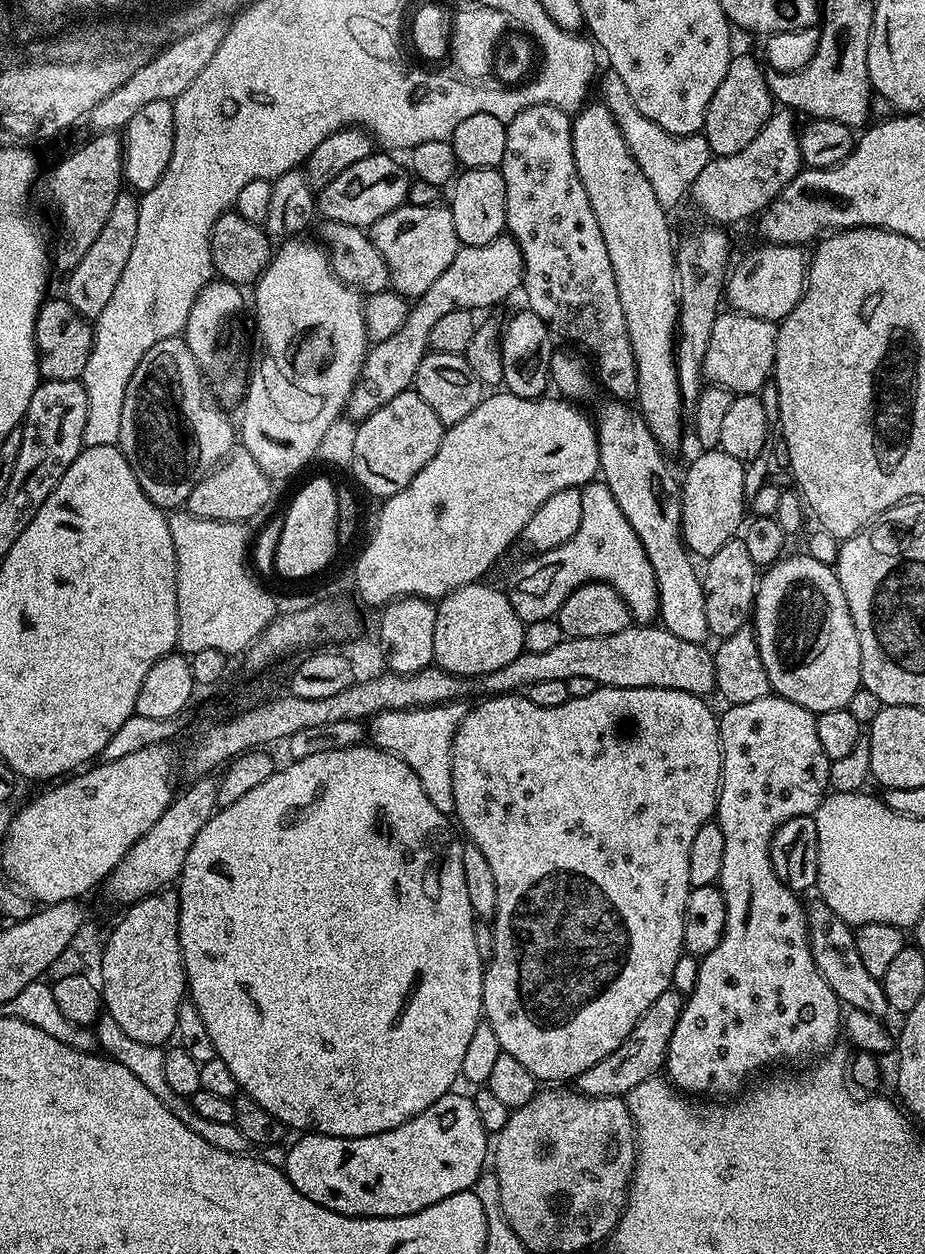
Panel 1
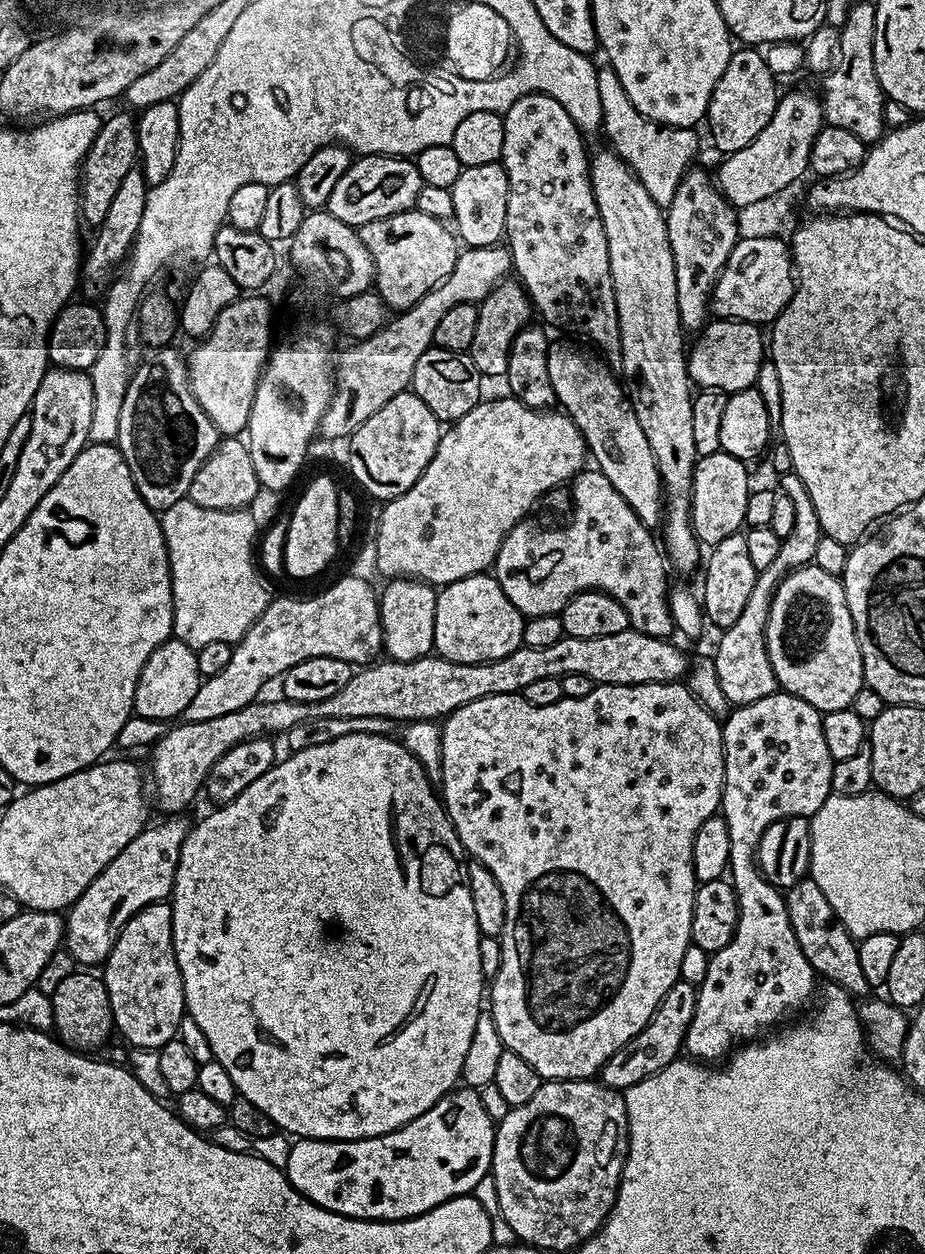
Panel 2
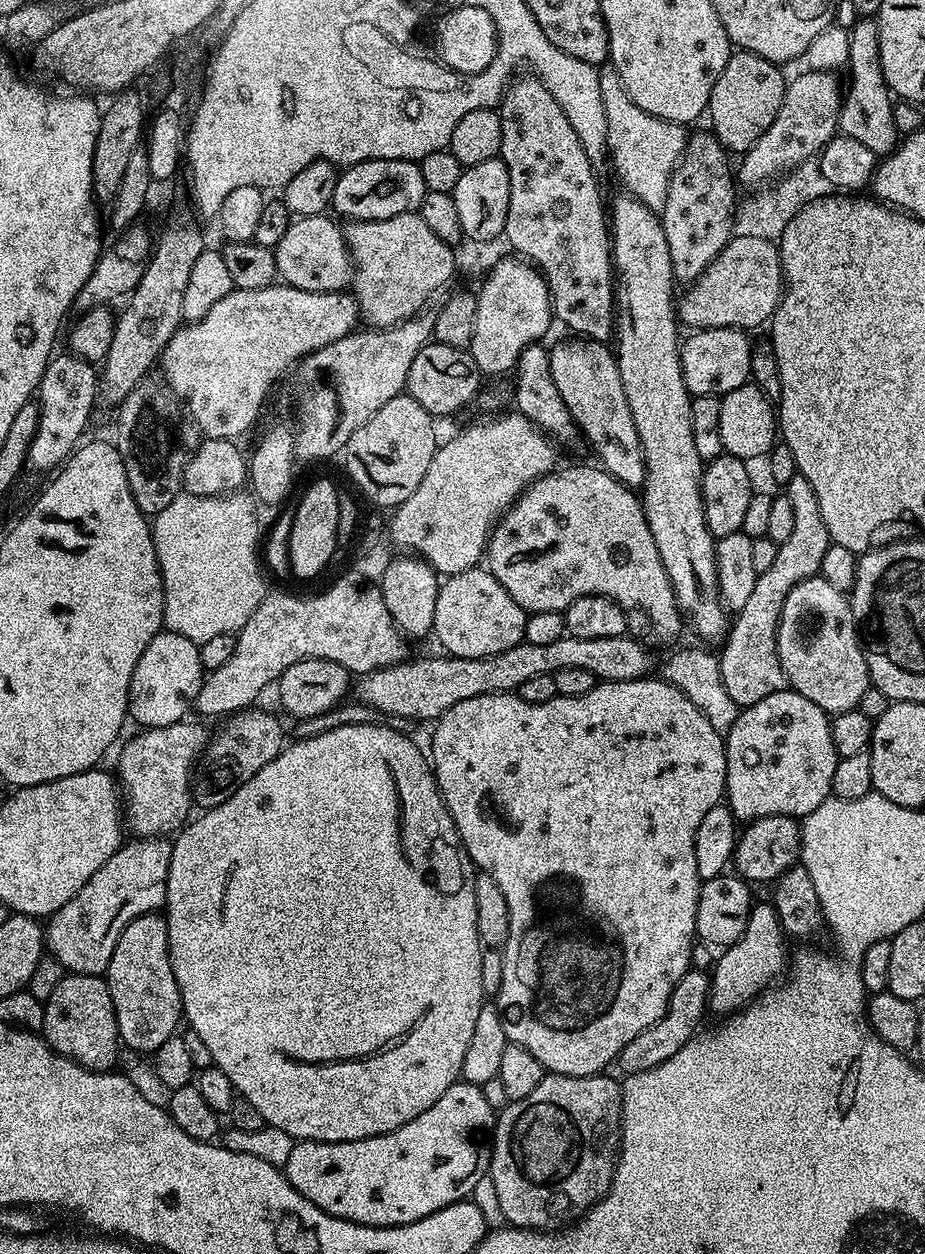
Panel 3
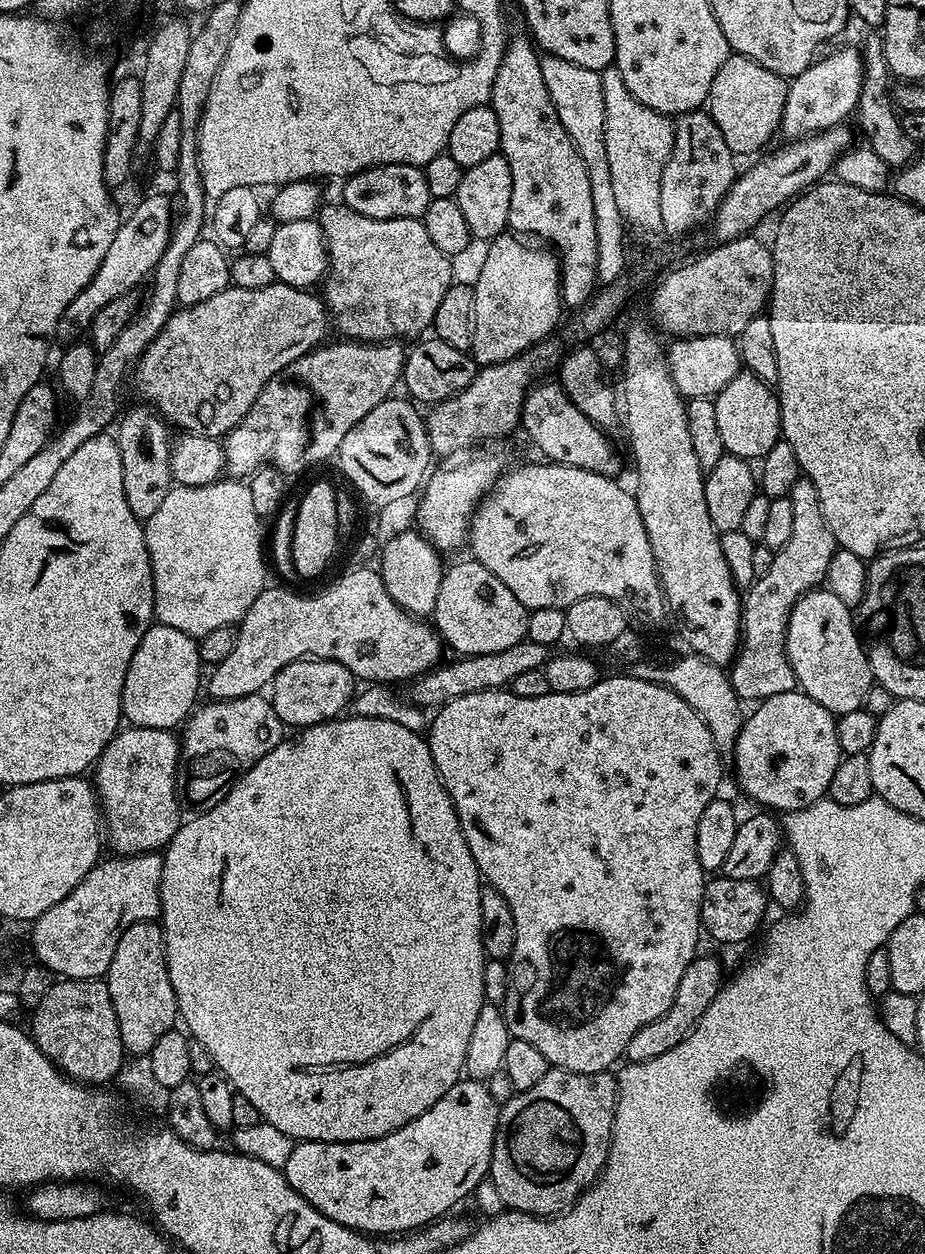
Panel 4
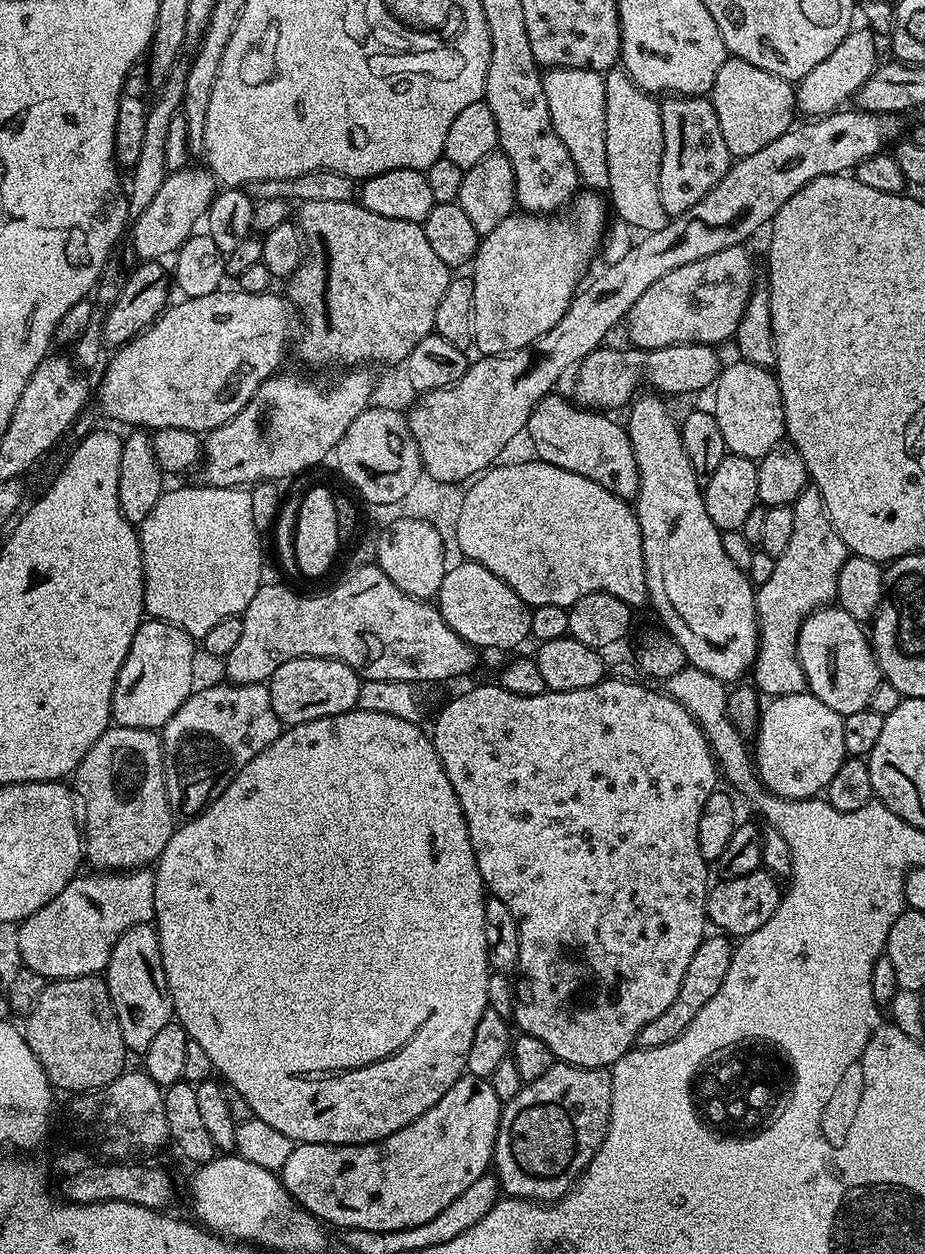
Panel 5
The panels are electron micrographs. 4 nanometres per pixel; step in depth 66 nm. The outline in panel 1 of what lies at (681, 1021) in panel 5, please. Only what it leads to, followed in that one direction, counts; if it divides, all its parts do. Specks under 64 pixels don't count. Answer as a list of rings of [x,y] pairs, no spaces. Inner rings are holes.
[[[667,988],[658,999],[646,1009],[646,1014],[638,1018],[638,1026],[630,1030],[626,1042],[614,1050],[602,1062],[594,1062],[590,1070],[586,1070],[574,1081],[575,1091],[584,1096],[618,1096],[627,1097],[638,1082],[646,1082],[657,1075],[656,1072],[665,1067],[668,1059],[668,1047],[670,1046],[670,1034],[674,1034],[674,1026],[678,1026],[678,1018],[684,1009],[685,997],[675,988]]]

